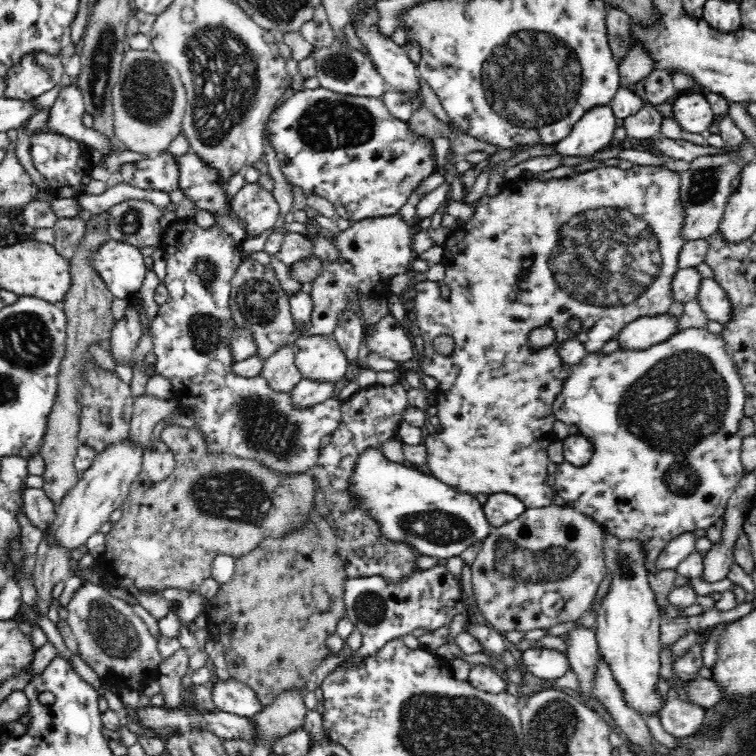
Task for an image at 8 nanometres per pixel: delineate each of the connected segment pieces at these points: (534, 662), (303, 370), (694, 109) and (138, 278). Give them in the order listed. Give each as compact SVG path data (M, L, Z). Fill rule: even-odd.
M522 647L522 662L526 664L527 670L542 680L558 680L571 666L564 652L546 647L530 649Z
M302 336L293 341L291 349L302 379L320 384L342 383L349 362L333 336Z
M692 91L682 92L672 100L673 118L678 126L690 134L706 134L714 120L712 108L704 94Z
M114 240L98 244L87 256L87 262L106 288L121 299L129 299L139 292L149 270L138 249Z

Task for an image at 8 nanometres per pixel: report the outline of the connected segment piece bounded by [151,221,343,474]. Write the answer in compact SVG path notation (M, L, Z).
M196 222L187 223L184 230L180 230L179 233L168 233L164 241L163 257L166 262L166 276L162 281L169 292L168 302L162 304L159 307L156 315L151 320L151 340L152 340L152 352L156 355L156 361L153 364L153 370L155 374L161 374L170 378L173 389L173 399L180 406L194 406L192 414L197 419L196 427L202 429L206 433L207 440L209 442L215 442L211 444L211 450L213 452L226 452L227 454L234 454L239 458L250 458L251 460L258 460L266 467L278 472L279 474L302 474L307 470L312 470L317 465L318 458L320 456L320 439L324 436L331 435L340 424L342 418L342 404L343 397L330 397L322 401L322 404L316 404L316 406L307 408L306 410L294 410L294 407L290 404L289 394L278 394L269 389L269 386L259 376L252 378L244 378L243 376L234 376L233 371L230 370L230 365L233 365L233 359L229 353L229 342L235 329L230 309L230 281L236 274L237 268L242 264L244 256L242 254L241 243L233 240L232 236L228 232L224 231L224 228L217 222L215 222L209 228L199 226Z

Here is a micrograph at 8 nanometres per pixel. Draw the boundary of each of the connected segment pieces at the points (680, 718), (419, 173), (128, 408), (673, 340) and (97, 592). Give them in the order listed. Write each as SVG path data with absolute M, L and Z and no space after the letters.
M668 690L666 703L659 712L660 725L668 734L676 738L686 738L700 728L706 708L688 704Z
M320 87L295 92L290 98L286 98L282 104L278 104L269 114L265 126L265 136L267 136L268 142L272 146L272 150L274 150L275 157L278 159L281 171L287 182L302 187L306 194L318 194L318 196L326 198L335 206L337 216L342 216L342 218L348 219L351 223L370 218L371 216L386 216L399 213L400 208L406 204L408 197L416 190L420 182L438 170L436 166L436 151L434 151L432 139L412 131L408 121L404 122L394 118L380 97L339 94Z
M93 362L86 364L86 382L82 388L82 394L78 394L80 401L80 430L78 436L81 443L92 446L96 451L102 452L108 446L116 442L124 442L130 434L130 419L133 413L135 397L132 396L130 387L125 385L115 373L102 371Z
M687 328L676 331L664 342L650 346L646 350L626 350L619 348L609 355L588 353L574 365L570 376L566 378L562 392L558 394L552 405L555 418L566 424L576 424L580 433L584 434L594 446L594 455L585 466L576 467L568 461L557 464L555 475L555 493L564 501L564 507L584 514L600 526L606 527L610 533L619 539L638 539L647 554L648 562L656 559L670 539L686 531L699 528L707 529L713 526L718 518L722 518L726 511L727 503L732 494L738 489L739 483L744 478L744 467L740 459L742 438L736 435L738 421L743 417L745 405L745 390L737 377L737 370L729 354L725 353L723 340L715 333L710 333L703 328Z
M90 581L80 584L66 608L67 622L76 639L77 654L98 673L104 685L118 690L129 687L140 692L145 684L155 681L161 661L156 637L144 620L134 614L131 604Z

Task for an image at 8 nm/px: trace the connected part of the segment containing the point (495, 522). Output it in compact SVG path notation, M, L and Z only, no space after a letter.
M500 492L487 498L482 511L486 515L486 523L494 529L513 522L527 510L522 501L512 494Z

